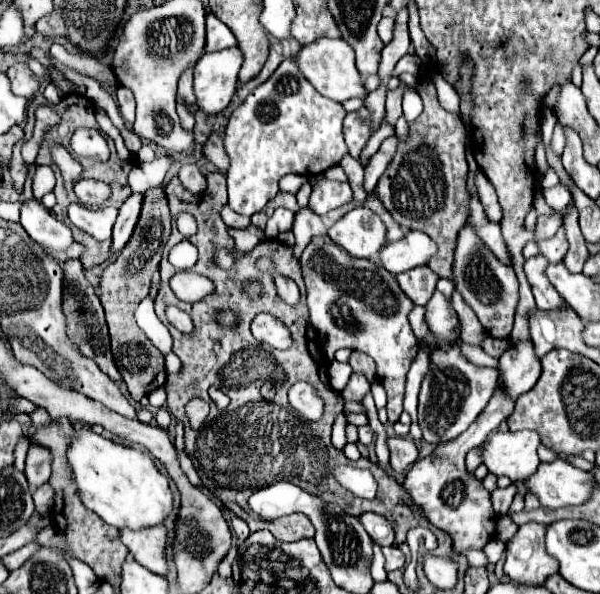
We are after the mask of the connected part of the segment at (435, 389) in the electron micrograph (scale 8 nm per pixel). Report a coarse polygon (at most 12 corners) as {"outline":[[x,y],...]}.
{"outline":[[434,292],[436,336],[420,388],[424,440],[458,438],[488,404],[498,370],[458,348],[458,318]]}

